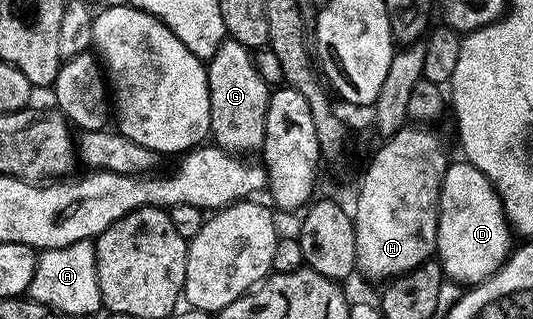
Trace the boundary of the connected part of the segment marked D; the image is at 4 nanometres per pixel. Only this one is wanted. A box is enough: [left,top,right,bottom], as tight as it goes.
[435,162,514,285]

